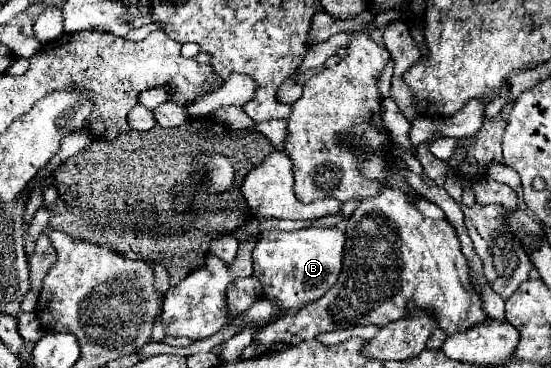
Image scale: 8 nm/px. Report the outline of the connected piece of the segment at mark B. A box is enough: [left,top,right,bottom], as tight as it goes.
[253,227,345,311]

